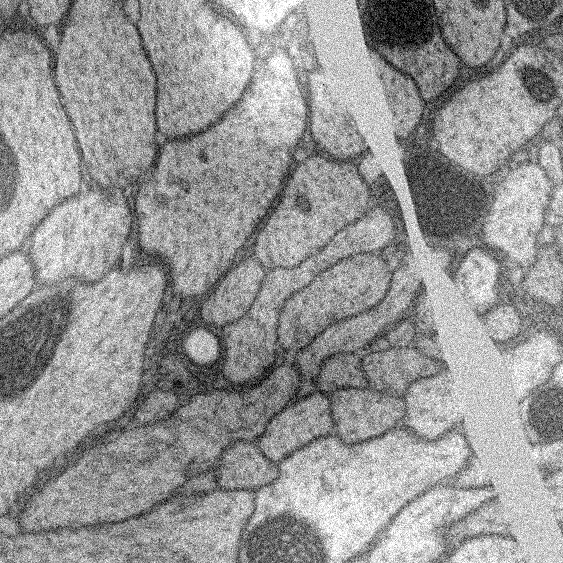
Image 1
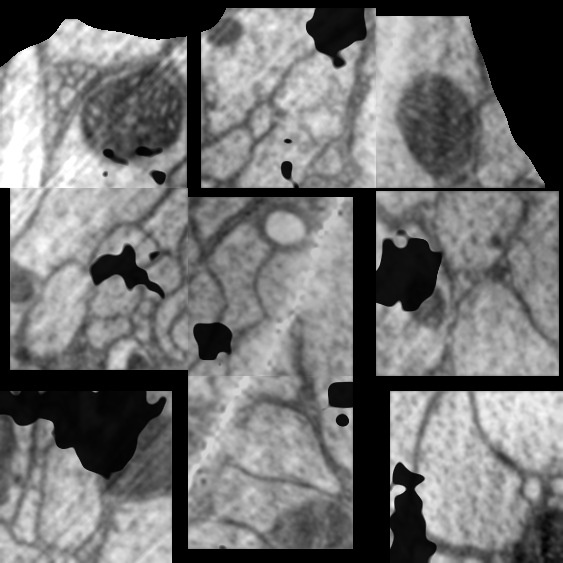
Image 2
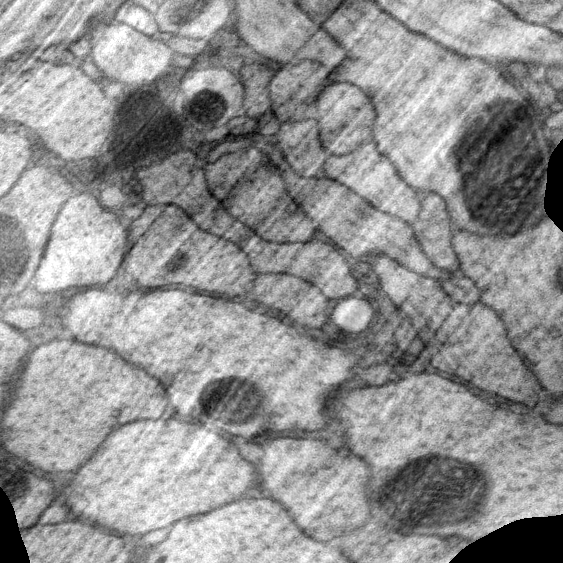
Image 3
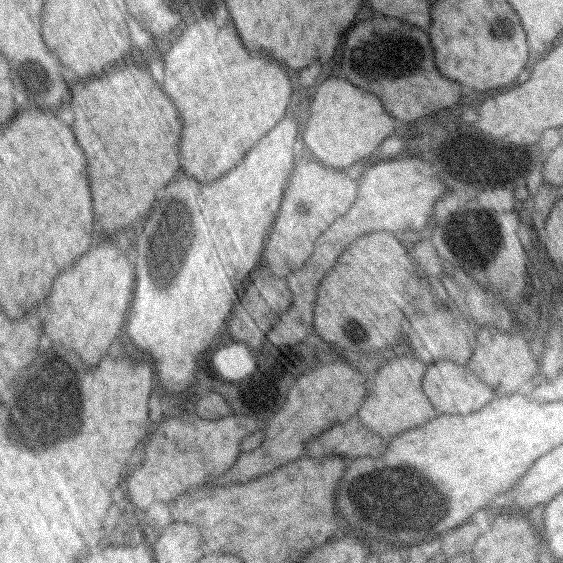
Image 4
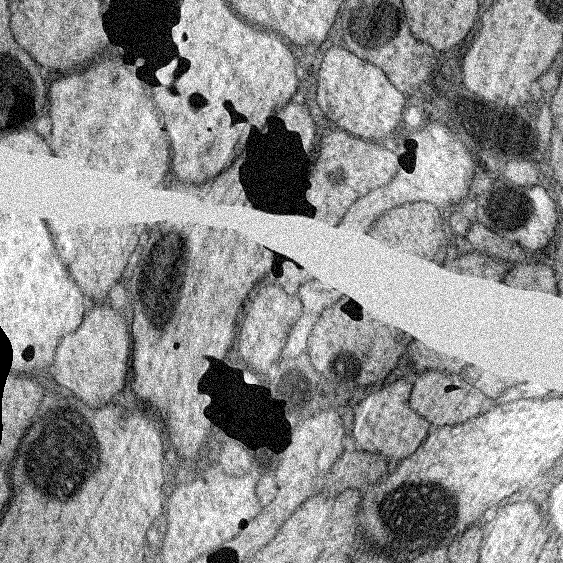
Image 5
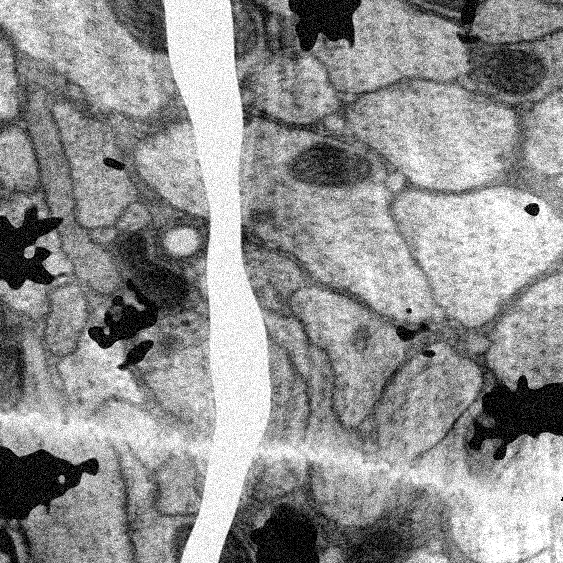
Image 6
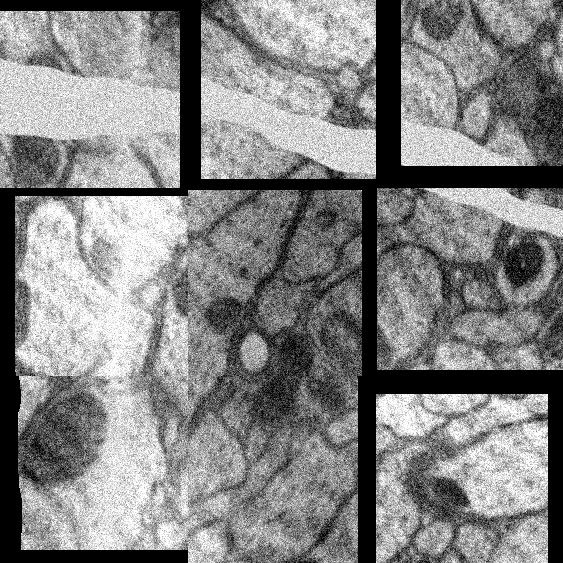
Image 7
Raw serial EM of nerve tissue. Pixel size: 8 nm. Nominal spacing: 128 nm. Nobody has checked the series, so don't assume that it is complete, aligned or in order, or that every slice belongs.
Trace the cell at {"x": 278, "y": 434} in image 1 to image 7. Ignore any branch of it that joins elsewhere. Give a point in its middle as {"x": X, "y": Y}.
{"x": 404, "y": 413}

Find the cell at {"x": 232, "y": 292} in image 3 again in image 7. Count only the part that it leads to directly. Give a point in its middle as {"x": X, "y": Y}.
{"x": 340, "y": 209}

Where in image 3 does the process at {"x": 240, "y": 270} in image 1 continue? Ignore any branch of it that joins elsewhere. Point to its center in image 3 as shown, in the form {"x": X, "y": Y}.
{"x": 291, "y": 294}

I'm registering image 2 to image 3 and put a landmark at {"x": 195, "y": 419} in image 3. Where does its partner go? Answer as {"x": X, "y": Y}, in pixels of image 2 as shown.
{"x": 441, "y": 327}

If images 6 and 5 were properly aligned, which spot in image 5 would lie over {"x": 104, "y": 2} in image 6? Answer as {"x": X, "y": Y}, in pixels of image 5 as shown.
{"x": 78, "y": 509}

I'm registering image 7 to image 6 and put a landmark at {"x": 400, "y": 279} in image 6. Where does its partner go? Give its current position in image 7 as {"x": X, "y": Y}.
{"x": 263, "y": 199}

